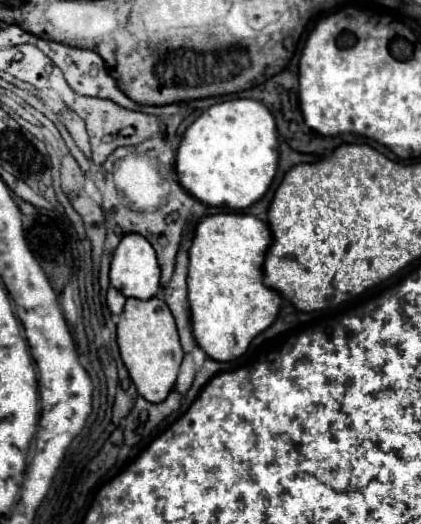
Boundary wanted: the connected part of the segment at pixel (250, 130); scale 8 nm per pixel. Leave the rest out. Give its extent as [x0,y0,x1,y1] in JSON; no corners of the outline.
[176,99,279,209]

